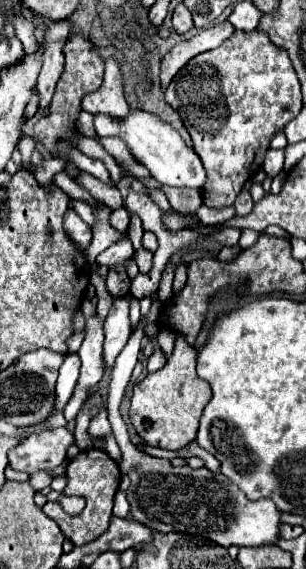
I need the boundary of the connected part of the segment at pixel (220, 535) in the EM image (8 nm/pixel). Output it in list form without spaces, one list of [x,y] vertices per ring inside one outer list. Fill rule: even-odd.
[[[153,301],[151,313],[141,321],[139,329],[131,335],[129,343],[119,353],[115,367],[113,367],[111,387],[109,387],[109,421],[111,421],[113,433],[123,453],[121,471],[131,479],[131,485],[127,491],[127,501],[131,505],[131,517],[139,521],[141,525],[151,527],[153,531],[159,531],[159,533],[177,531],[177,533],[187,533],[195,537],[205,537],[221,547],[231,547],[231,545],[261,547],[261,545],[277,543],[279,527],[281,527],[281,513],[271,499],[249,501],[245,493],[237,485],[233,485],[223,473],[217,473],[217,481],[215,481],[215,473],[209,471],[207,467],[201,467],[201,469],[173,467],[167,459],[153,459],[141,453],[131,443],[127,425],[123,417],[119,415],[119,403],[131,379],[131,373],[137,365],[137,357],[141,351],[141,339],[143,339],[143,327],[149,321],[157,321],[159,313],[161,313],[161,303]]]

